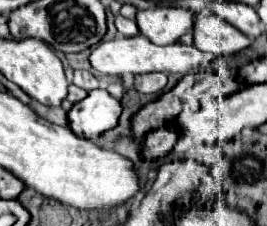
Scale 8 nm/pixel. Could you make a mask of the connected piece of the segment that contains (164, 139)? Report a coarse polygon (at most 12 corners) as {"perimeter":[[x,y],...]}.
{"perimeter":[[174,124],[146,134],[142,156],[166,156],[180,134]]}

